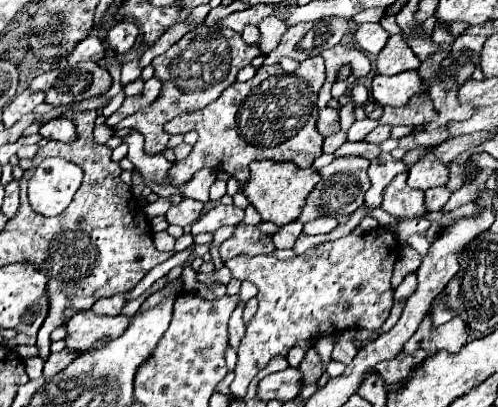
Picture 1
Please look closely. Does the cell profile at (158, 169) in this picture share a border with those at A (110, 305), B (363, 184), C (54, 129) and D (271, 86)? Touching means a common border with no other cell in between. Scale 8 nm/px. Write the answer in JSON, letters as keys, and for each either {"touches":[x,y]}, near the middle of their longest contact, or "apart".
{"A":"apart","B":"apart","C":"apart","D":{"touches":[167,172]}}

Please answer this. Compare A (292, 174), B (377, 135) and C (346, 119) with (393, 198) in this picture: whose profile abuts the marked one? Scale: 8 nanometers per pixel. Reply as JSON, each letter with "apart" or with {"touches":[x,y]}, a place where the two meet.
{"A":"apart","B":"apart","C":"apart"}

